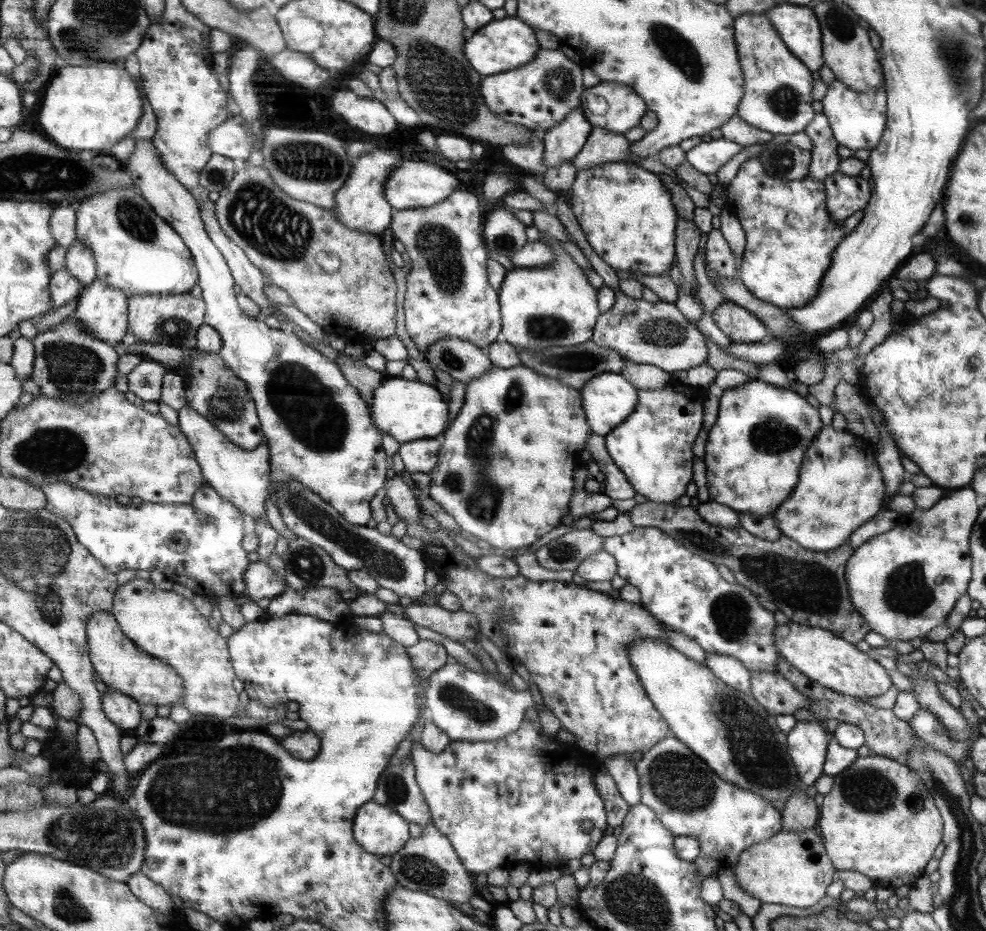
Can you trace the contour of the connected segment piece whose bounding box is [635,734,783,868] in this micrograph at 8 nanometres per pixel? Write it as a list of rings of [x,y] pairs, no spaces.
[[[672,734],[645,751],[635,769],[639,776],[641,804],[647,805],[676,837],[696,837],[701,846],[701,854],[719,858],[721,866],[734,867],[738,863],[740,854],[748,847],[768,840],[781,831],[782,812],[774,810],[770,800],[760,796],[759,793],[752,792],[751,789],[734,785],[712,772],[711,767],[702,757],[696,756],[696,753],[692,752],[683,741]]]

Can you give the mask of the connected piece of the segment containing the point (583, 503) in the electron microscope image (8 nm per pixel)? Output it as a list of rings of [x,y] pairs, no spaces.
[[[580,465],[580,468],[573,470],[572,479],[574,479],[575,496],[570,500],[570,512],[568,513],[575,520],[601,513],[602,510],[612,506],[613,498],[606,496],[602,491],[598,493],[586,491],[584,484],[587,475],[586,466]]]

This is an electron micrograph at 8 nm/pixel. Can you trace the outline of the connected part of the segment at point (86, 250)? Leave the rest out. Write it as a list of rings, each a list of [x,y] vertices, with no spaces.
[[[81,240],[69,250],[66,267],[86,287],[98,279],[99,261],[95,252]]]

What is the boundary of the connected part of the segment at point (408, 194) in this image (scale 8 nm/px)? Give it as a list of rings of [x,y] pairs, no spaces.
[[[405,159],[395,164],[387,179],[385,194],[387,194],[388,202],[396,211],[407,208],[431,207],[433,204],[446,200],[451,194],[454,194],[456,188],[461,186],[454,172],[449,172],[426,161]]]

